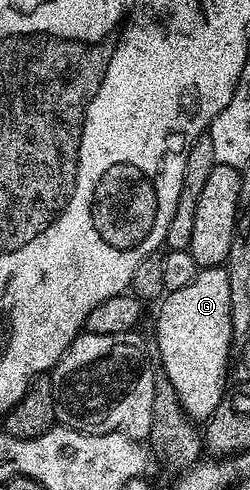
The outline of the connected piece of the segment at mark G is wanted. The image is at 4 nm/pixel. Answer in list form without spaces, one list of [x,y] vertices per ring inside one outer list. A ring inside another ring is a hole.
[[[226,267],[198,269],[185,286],[167,292],[159,306],[155,344],[163,363],[161,372],[173,384],[181,406],[191,420],[206,422],[228,391],[227,363],[231,360],[233,337]]]

